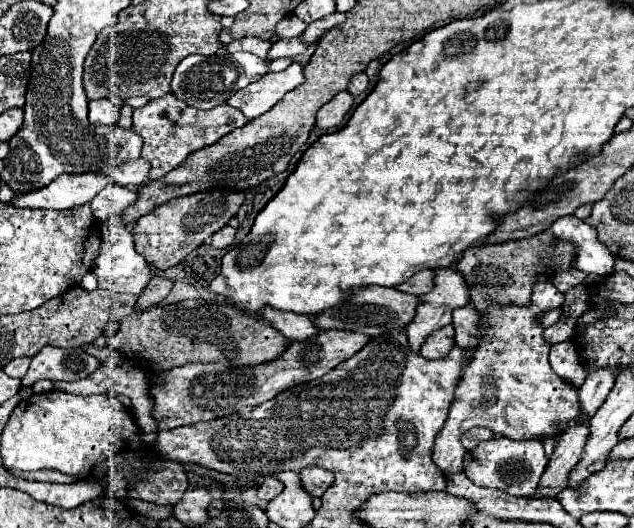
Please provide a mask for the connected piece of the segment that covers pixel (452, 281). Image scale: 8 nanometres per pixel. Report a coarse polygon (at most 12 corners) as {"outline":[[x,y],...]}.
{"outline":[[436,270],[406,336],[414,354],[468,304],[460,272]]}

